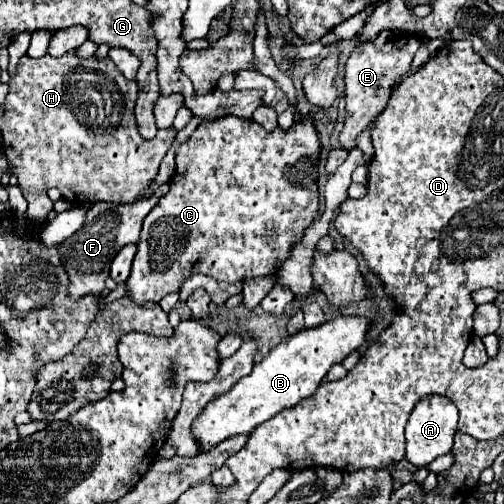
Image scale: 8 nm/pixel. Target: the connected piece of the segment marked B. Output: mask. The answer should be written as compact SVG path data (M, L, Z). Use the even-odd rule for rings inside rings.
M341 315L313 329L301 329L299 333L283 339L269 355L255 363L251 375L243 377L229 393L217 397L205 407L201 419L193 423L193 433L201 439L201 451L209 451L219 441L233 435L249 433L263 421L271 419L279 411L297 405L303 397L313 395L321 379L327 375L331 365L341 363L349 353L357 351L371 329L371 319L359 315Z

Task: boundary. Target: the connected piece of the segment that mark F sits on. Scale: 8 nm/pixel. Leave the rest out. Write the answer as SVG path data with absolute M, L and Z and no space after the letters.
M163 183L151 197L139 199L135 203L103 203L103 201L99 201L89 207L83 227L61 245L63 265L71 279L71 287L69 287L71 299L79 299L81 295L87 295L87 293L101 293L105 289L105 279L109 277L111 259L127 243L139 241L143 219L167 191L169 191L169 183Z

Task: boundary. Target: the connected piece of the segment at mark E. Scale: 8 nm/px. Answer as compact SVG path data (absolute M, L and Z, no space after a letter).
M399 35L389 39L381 49L375 47L373 41L361 41L357 45L357 49L351 53L351 57L347 59L345 65L345 99L347 99L347 117L345 117L345 127L343 133L339 135L339 143L345 149L353 149L355 147L355 137L367 127L367 123L385 109L387 99L391 95L391 87L395 83L395 79L403 73L409 71L411 59L417 53L417 49L421 45L427 45L429 53L435 55L445 41L441 39L419 39L417 35Z

